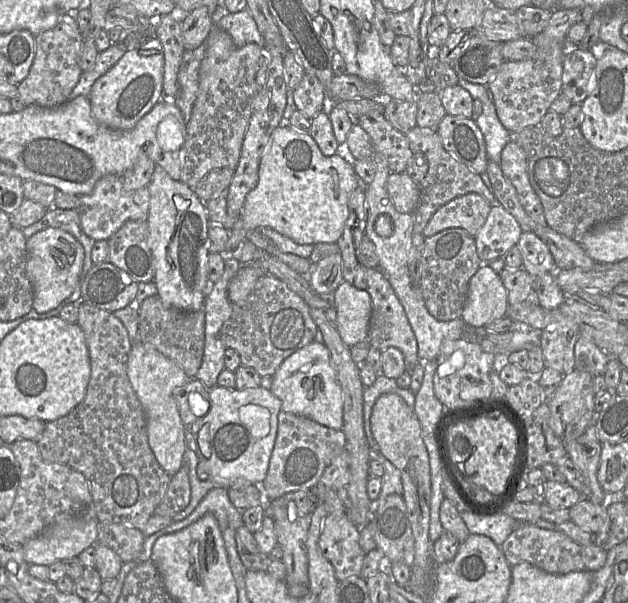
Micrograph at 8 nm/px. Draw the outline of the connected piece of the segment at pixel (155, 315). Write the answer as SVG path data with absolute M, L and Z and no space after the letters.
M158 294L147 297L139 306L138 338L174 361L189 378L195 378L203 358L205 310L185 311L166 307Z

